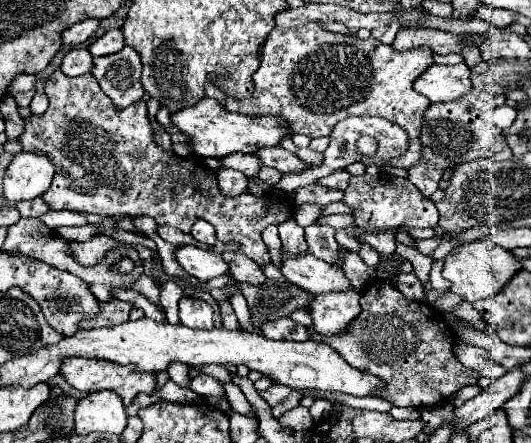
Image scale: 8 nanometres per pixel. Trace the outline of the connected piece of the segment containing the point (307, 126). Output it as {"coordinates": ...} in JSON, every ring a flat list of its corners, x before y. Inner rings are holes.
{"coordinates":[[306,23,304,27,294,27,294,29,280,29,276,27,264,45,262,51,262,63,258,71,254,73,254,93,248,99,226,99,220,89,208,85,206,95,220,101,228,111,242,113,242,115,280,115,288,121,290,131,308,135,310,139,314,137,326,137,332,133,334,125,340,119,346,119,350,115,376,115,384,117,396,125,400,125,408,135,410,135,410,147,406,155,398,157,394,161,394,167,404,167,410,169,416,165,420,159,420,123,426,107,430,101,414,91,414,81,432,65,434,53,428,49,416,49,416,51,394,51,390,45,384,45,376,41,374,37,360,39,356,35,340,35,340,33,330,33,318,23]]}

